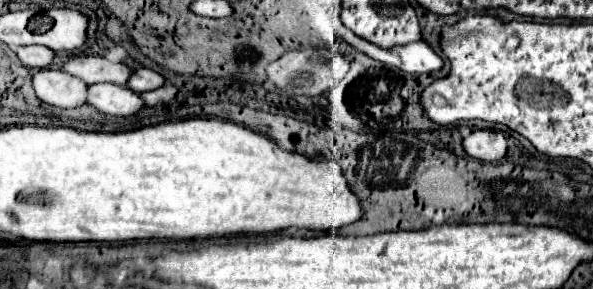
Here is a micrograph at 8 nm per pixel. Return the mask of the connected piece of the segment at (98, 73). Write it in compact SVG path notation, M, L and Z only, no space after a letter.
M73 56L61 66L61 70L81 78L89 86L99 82L125 84L131 74L131 70L125 64L115 64L101 56Z

